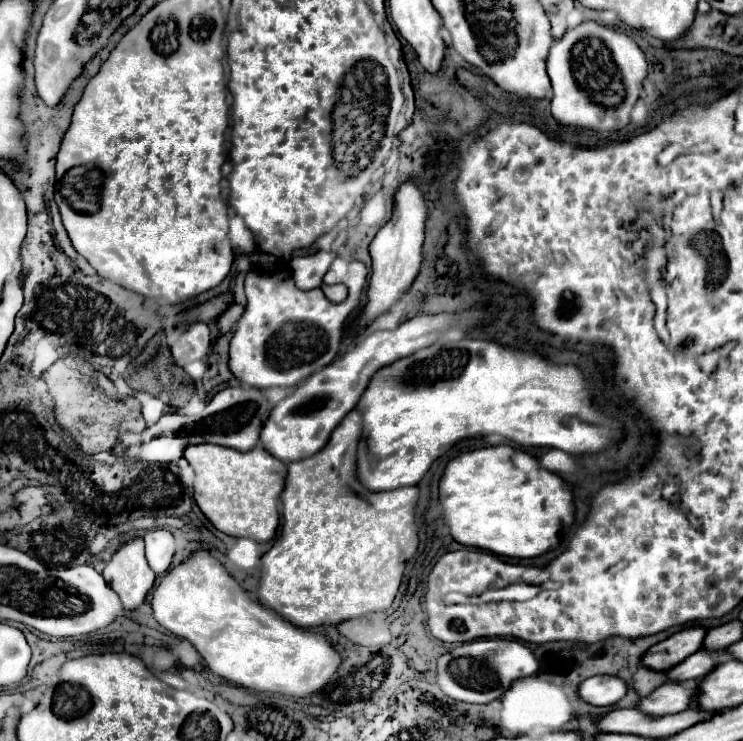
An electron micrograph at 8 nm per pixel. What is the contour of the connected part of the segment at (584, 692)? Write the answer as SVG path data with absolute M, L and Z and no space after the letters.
M592 676L578 686L578 698L592 706L612 706L626 694L626 682L616 676Z

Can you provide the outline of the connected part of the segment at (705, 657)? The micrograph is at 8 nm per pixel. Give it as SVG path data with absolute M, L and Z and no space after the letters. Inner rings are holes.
M698 650L696 654L688 656L680 664L676 664L674 668L666 670L664 674L666 674L668 682L686 682L692 678L702 678L706 672L710 672L720 662L720 658L724 654L726 654L724 650L720 654L710 654L706 650Z

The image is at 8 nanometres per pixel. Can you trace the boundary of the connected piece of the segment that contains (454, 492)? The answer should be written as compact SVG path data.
M510 446L480 448L450 460L440 478L438 500L450 536L458 544L508 558L534 558L548 552L560 542L562 526L570 526L574 522L572 492L564 480L542 468L534 456Z

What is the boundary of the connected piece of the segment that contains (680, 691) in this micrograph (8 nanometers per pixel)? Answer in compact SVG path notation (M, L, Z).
M662 684L652 694L638 700L636 710L646 716L668 716L682 712L690 706L694 698L694 690L684 688L680 684Z

